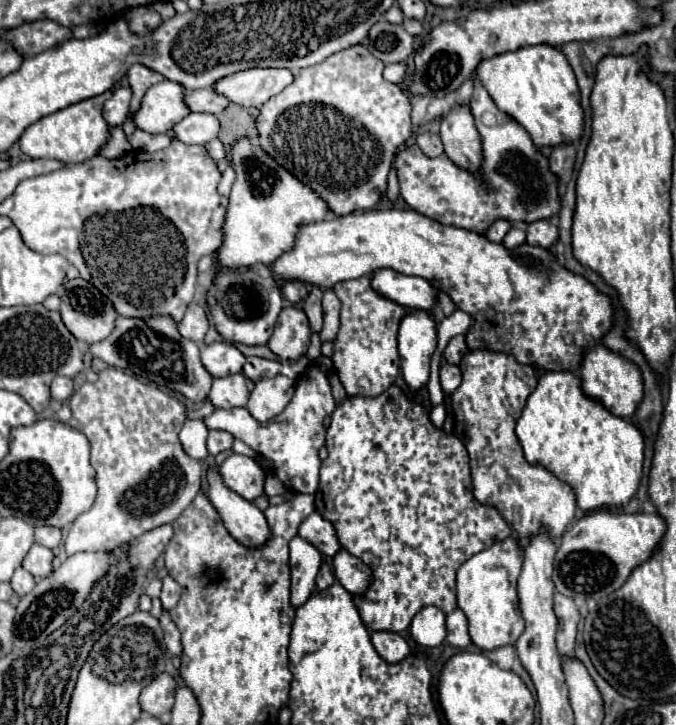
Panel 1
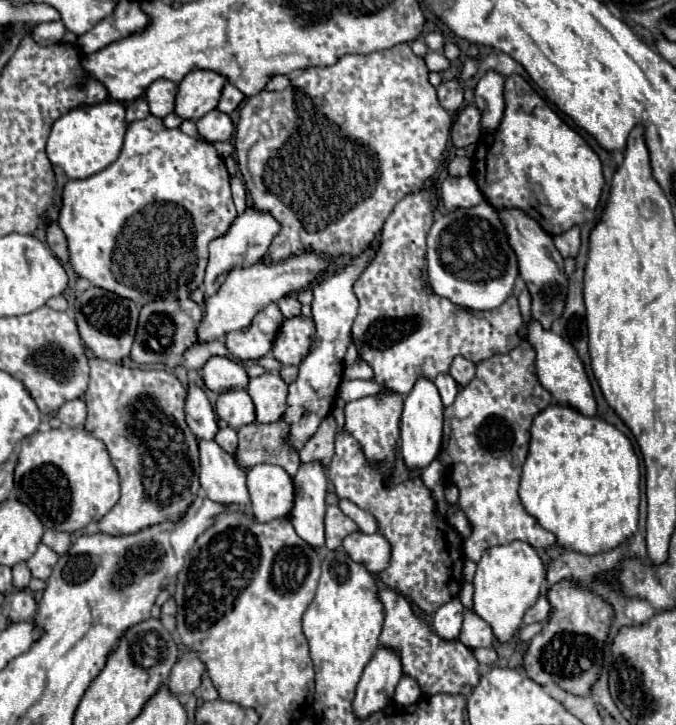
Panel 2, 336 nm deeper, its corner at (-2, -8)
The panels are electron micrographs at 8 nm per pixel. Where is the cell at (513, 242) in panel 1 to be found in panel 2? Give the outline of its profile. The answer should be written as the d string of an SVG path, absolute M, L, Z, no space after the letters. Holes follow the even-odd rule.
M524 289L520 293L518 301L520 301L520 311L522 311L522 317L524 317L524 323L526 323L526 341L536 351L536 361L534 361L536 371L534 373L536 373L536 379L540 381L540 385L552 393L552 397L556 399L558 405L568 405L568 407L584 413L584 415L590 415L590 417L596 415L594 393L592 393L590 381L586 377L584 365L582 365L578 353L576 353L576 349L572 349L572 345L568 345L568 341L564 341L560 335L546 333L540 323L532 321L532 317L530 317L530 293L528 293L528 289Z

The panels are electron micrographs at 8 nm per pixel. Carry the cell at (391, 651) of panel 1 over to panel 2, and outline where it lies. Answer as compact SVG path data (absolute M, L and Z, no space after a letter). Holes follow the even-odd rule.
M404 675L404 677L400 679L400 683L398 683L398 687L396 687L394 703L408 707L408 705L414 705L420 697L422 697L422 691L420 691L418 683L416 683L412 677Z

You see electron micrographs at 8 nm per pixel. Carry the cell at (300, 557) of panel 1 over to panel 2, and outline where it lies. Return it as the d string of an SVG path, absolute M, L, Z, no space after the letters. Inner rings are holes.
M320 461L302 463L294 477L294 487L296 501L290 521L306 543L322 549L325 546L324 513L328 491L326 467Z

